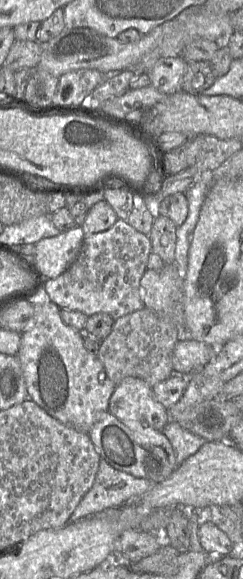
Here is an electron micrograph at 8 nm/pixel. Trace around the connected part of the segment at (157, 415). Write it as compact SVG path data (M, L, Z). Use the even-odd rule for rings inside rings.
M136 377L123 379L109 400L109 411L124 423L135 423L162 431L171 419L156 399L151 386Z

